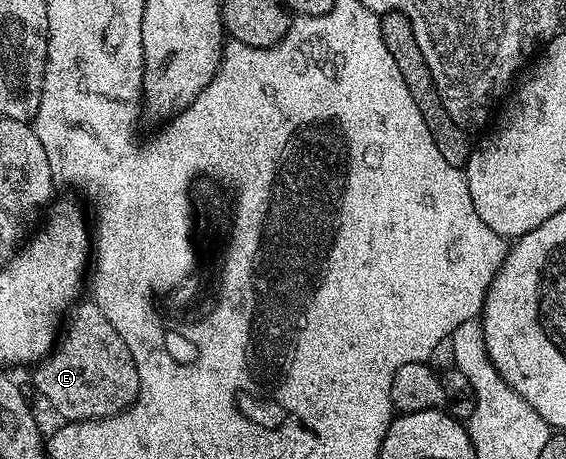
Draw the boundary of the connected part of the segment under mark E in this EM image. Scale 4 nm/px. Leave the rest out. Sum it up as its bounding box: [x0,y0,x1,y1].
[34,302,139,421]

